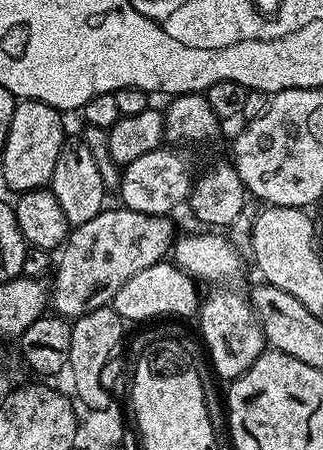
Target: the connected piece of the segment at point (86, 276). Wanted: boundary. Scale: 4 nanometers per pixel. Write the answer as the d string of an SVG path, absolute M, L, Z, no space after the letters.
M124 205L109 210L102 209L91 221L76 224L56 256L51 307L63 319L72 321L83 313L91 313L91 309L112 304L119 285L127 277L135 277L139 269L162 262L170 254L175 234L169 215L139 213Z

